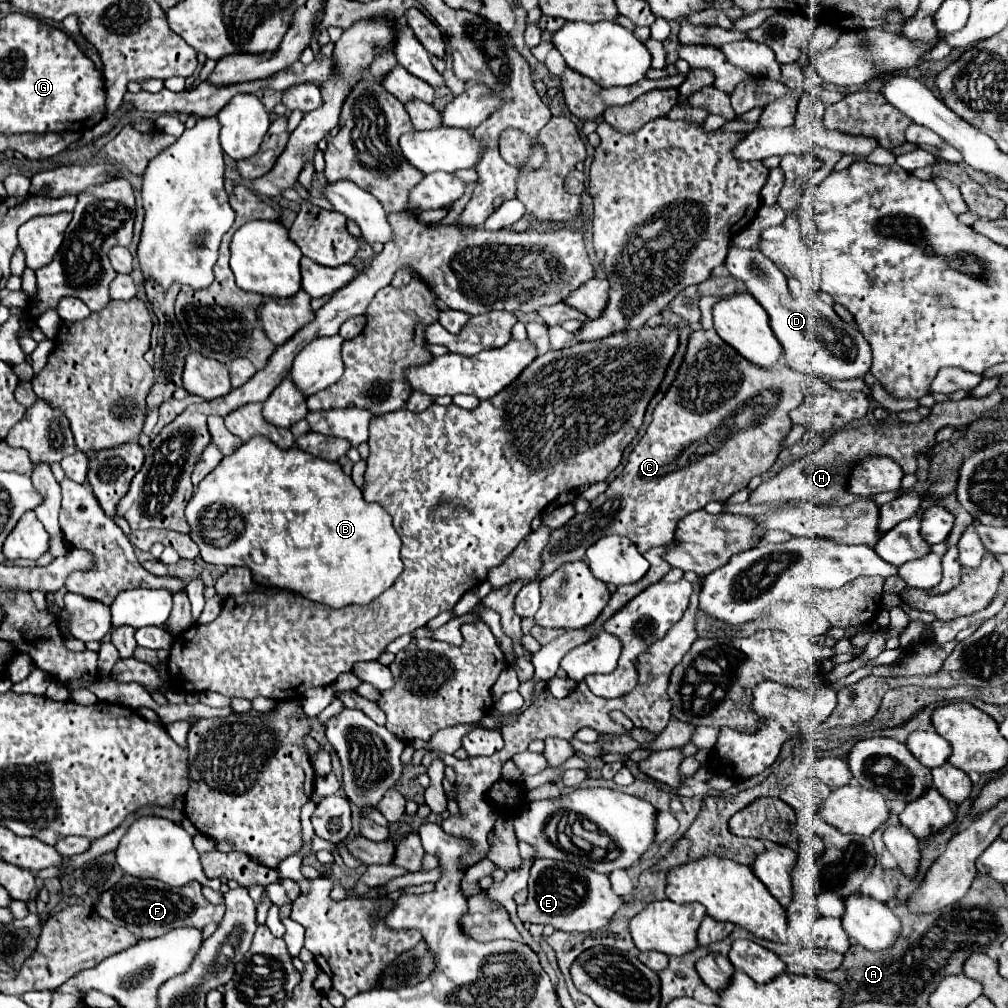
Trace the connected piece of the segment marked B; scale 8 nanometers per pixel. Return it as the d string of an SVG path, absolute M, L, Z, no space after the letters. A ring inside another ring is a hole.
M254 436L252 440L244 442L242 448L238 448L230 456L224 456L222 462L200 484L194 486L192 500L186 506L186 520L188 520L188 526L190 526L190 536L198 544L200 556L202 556L202 560L206 564L248 566L254 572L254 578L260 584L286 588L286 590L296 590L296 592L302 592L304 596L308 596L310 600L318 600L318 602L334 606L334 608L342 608L346 604L368 604L370 600L380 596L386 588L390 588L394 584L394 580L398 578L398 574L402 572L402 560L400 560L400 544L402 542L400 542L400 538L398 538L386 510L382 506L378 506L378 504L366 502L362 498L362 490L354 484L354 480L348 474L344 474L344 470L342 470L342 466L338 462L326 462L322 458L310 456L308 452L302 452L296 446L292 446L290 450L280 450L266 436ZM252 548L260 548L264 552L264 556L266 556L264 564L256 566L256 564L250 562L250 550Z

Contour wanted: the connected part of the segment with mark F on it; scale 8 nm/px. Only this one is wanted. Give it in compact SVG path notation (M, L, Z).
M122 878L122 882L106 892L102 892L98 896L98 900L94 902L94 910L104 916L108 922L118 924L118 926L126 926L130 928L130 932L134 932L134 936L138 938L156 938L156 936L164 936L166 932L174 930L174 928L204 928L206 924L220 924L222 914L226 912L226 906L214 906L210 904L204 896L202 896L202 886L200 882L188 882L180 888L148 888L142 886L142 880L138 882L126 882L126 878Z

